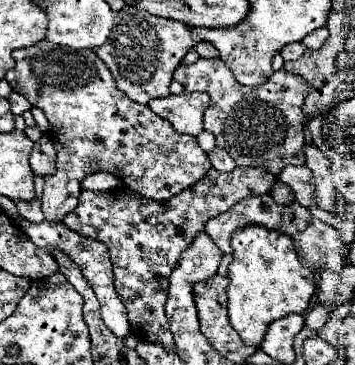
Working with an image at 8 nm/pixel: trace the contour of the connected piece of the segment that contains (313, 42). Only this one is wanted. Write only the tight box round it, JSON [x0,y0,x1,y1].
[303,26,327,50]

